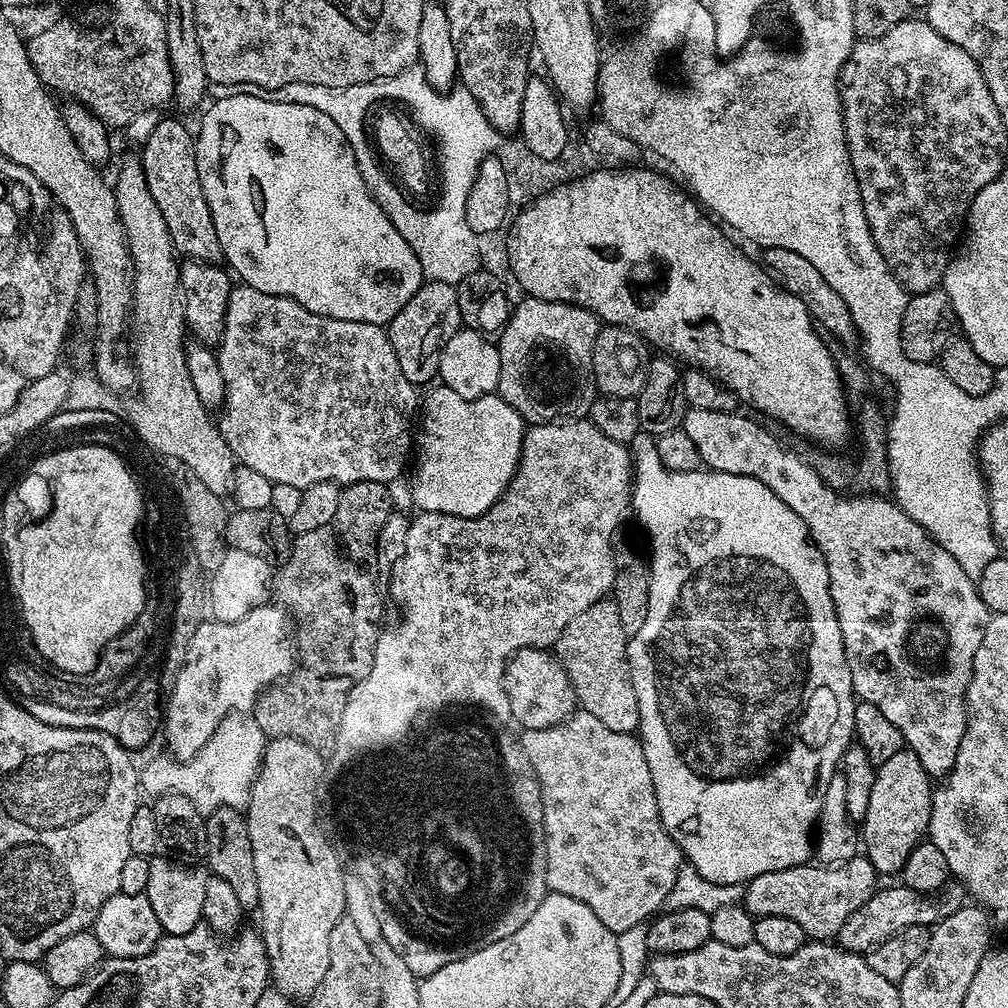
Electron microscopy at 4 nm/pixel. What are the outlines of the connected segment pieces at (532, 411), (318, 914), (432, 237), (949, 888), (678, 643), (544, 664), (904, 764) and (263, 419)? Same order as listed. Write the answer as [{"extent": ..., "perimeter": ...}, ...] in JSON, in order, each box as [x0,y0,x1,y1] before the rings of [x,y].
[{"extent":[498,296,601,424],"perimeter":[[[533,296],[524,298],[524,301],[517,308],[515,305],[511,309],[508,321],[504,323],[504,327],[498,336],[498,347],[500,350],[500,386],[498,394],[500,397],[506,402],[510,402],[510,406],[514,406],[514,410],[518,410],[518,414],[524,417],[525,421],[531,422],[532,424],[556,422],[561,418],[587,417],[592,410],[592,401],[598,395],[596,384],[592,380],[592,351],[594,350],[594,338],[599,334],[601,327],[601,321],[589,308],[580,308],[574,303],[563,304],[562,302],[543,300],[542,298],[534,298]]]},{"extent":[246,738,346,1002],"perimeter":[[[294,738],[269,739],[246,809],[254,850],[254,874],[258,874],[258,931],[266,946],[271,983],[293,1002],[311,1000],[318,986],[322,986],[322,978],[326,978],[326,970],[330,967],[330,930],[346,916],[346,882],[341,880],[332,852],[324,848],[324,840],[316,836],[314,827],[314,810],[318,807],[316,795],[320,792],[324,768],[326,770],[325,757],[306,746],[306,742]]]},{"extent":[266,66,502,285],"perimeter":[[[413,66],[385,80],[355,84],[349,88],[339,90],[318,86],[310,82],[290,82],[290,86],[267,89],[266,95],[269,100],[274,102],[290,102],[291,104],[301,104],[302,106],[314,106],[314,110],[322,110],[322,114],[330,114],[330,118],[334,118],[338,130],[342,130],[342,134],[346,134],[346,138],[354,150],[355,160],[358,162],[360,173],[367,184],[367,188],[371,190],[373,198],[380,203],[380,209],[387,214],[390,222],[394,222],[394,230],[398,230],[398,234],[402,234],[402,238],[406,238],[410,250],[414,250],[414,254],[424,271],[425,281],[433,280],[434,282],[446,282],[447,284],[457,285],[461,284],[471,272],[475,272],[481,267],[480,248],[476,245],[478,236],[470,230],[466,220],[467,196],[470,194],[471,187],[474,186],[475,176],[479,172],[480,163],[501,147],[502,136],[490,124],[486,114],[482,114],[474,94],[470,94],[470,90],[466,90],[463,86],[456,86],[451,90],[438,90],[435,84],[428,81],[423,68]]]},{"extent":[838,882,966,954],"perimeter":[[[949,882],[939,892],[932,895],[915,892],[903,886],[881,887],[846,920],[846,926],[842,926],[840,931],[838,944],[848,952],[867,954],[882,942],[886,942],[886,938],[890,938],[910,926],[919,924],[933,926],[940,920],[946,919],[948,915],[954,914],[965,904],[966,893],[963,884],[959,882]]]},{"extent":[628,434,858,886],"perimeter":[[[647,434],[635,436],[630,451],[634,465],[630,508],[633,513],[636,511],[637,522],[648,531],[648,540],[652,543],[650,611],[638,634],[631,636],[628,642],[628,665],[640,711],[638,739],[644,746],[650,778],[654,778],[660,821],[680,847],[683,859],[710,882],[743,886],[758,878],[758,874],[809,863],[826,786],[830,786],[830,778],[837,775],[843,754],[854,740],[854,710],[858,700],[852,690],[838,614],[830,598],[830,574],[802,518],[798,518],[774,490],[762,486],[762,482],[749,476],[711,470],[675,472],[663,465],[657,441]]]},{"extent":[502,648,578,730],"perimeter":[[[523,648],[513,652],[504,668],[502,686],[510,698],[512,720],[520,723],[524,730],[558,726],[578,708],[574,686],[566,670],[551,651],[542,648]]]},{"extent":[862,750,933,873],"perimeter":[[[905,750],[894,754],[885,764],[877,767],[874,791],[870,794],[870,807],[866,809],[866,818],[862,821],[862,852],[876,868],[877,873],[901,872],[906,866],[906,858],[910,858],[910,850],[914,850],[914,846],[918,846],[925,839],[930,822],[933,791],[933,781],[926,774],[926,770],[922,770],[918,754]]]},{"extent":[218,283,418,489],"perimeter":[[[241,283],[233,287],[230,302],[226,306],[226,322],[224,336],[218,345],[218,355],[222,366],[222,378],[226,382],[224,403],[218,416],[218,427],[226,438],[230,450],[237,461],[250,470],[258,470],[258,474],[266,474],[273,484],[286,483],[289,486],[305,489],[318,482],[332,482],[347,486],[354,482],[378,482],[387,484],[389,480],[405,475],[404,463],[408,460],[408,451],[414,448],[414,424],[412,419],[418,416],[418,400],[416,404],[417,385],[410,383],[406,374],[402,374],[402,366],[398,366],[398,354],[394,354],[394,346],[390,342],[387,331],[381,325],[366,322],[346,322],[338,318],[330,318],[322,314],[314,314],[306,310],[298,302],[285,296],[262,294],[248,284]]]}]

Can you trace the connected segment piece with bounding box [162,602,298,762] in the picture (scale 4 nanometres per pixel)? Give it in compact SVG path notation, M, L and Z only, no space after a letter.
M272 602L250 610L250 614L238 618L238 622L222 622L215 618L201 620L198 630L194 630L194 638L190 638L182 670L171 681L172 693L169 696L167 693L166 707L162 712L162 736L168 739L167 751L177 761L193 760L226 717L251 713L264 689L293 675L298 664L298 652L292 649L292 628L294 624L288 613Z

